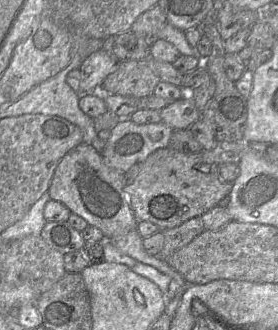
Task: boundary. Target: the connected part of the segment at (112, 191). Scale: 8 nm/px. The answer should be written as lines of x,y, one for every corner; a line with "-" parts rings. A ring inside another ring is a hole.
82,143
59,161
47,193
50,199
64,204
71,213
100,229
106,239
115,239
137,230
138,220
128,203
124,185
125,173
108,166
95,147

